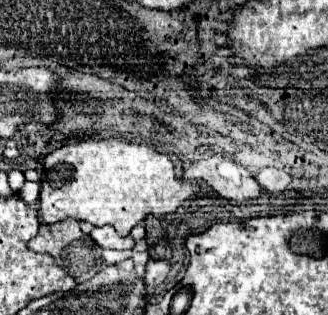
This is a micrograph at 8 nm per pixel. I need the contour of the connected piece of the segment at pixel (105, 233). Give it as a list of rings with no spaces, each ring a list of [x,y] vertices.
[[[101,226],[101,228],[93,228],[91,232],[93,240],[101,246],[101,248],[111,248],[111,250],[131,250],[135,246],[135,240],[131,236],[119,236],[115,232],[113,226]]]

